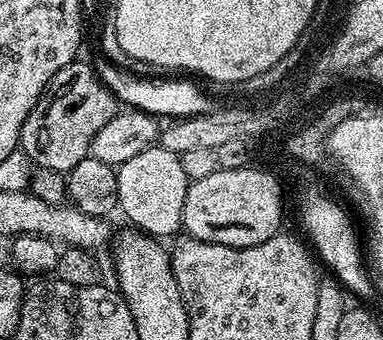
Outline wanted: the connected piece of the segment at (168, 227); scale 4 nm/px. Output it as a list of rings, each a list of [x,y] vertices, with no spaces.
[[[156,145],[145,149],[145,153],[137,153],[137,157],[125,161],[117,170],[118,210],[131,222],[128,224],[152,237],[174,236],[183,225],[185,193],[189,186],[179,156]]]

